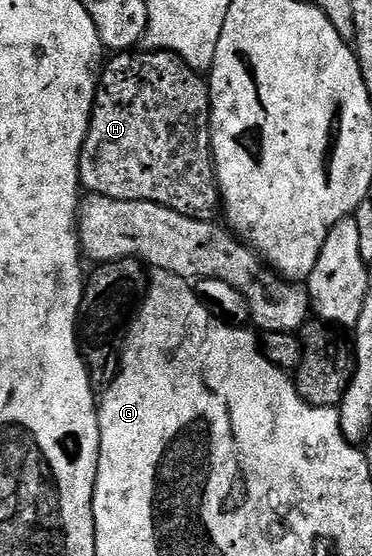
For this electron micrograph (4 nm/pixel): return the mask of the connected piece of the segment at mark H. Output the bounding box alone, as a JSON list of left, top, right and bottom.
[81,51,221,221]

